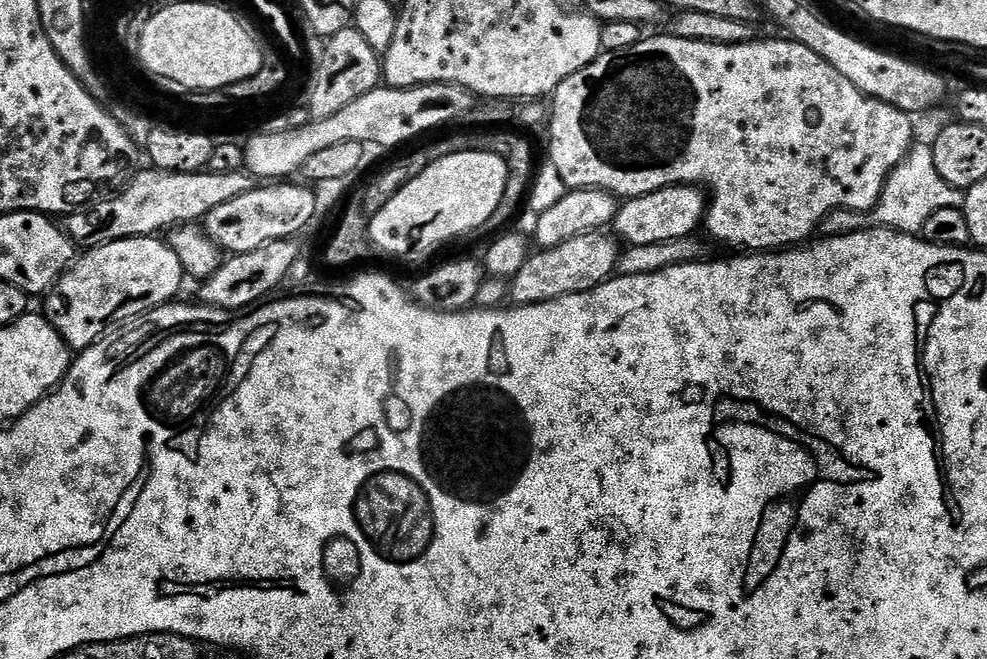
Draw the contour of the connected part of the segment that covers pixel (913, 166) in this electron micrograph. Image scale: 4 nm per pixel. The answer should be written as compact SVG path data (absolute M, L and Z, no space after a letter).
M917 143L911 148L884 183L879 202L870 213L871 223L882 228L896 228L899 232L920 234L924 231L926 218L937 210L963 208L964 192L950 186L934 166L934 154L927 143Z

